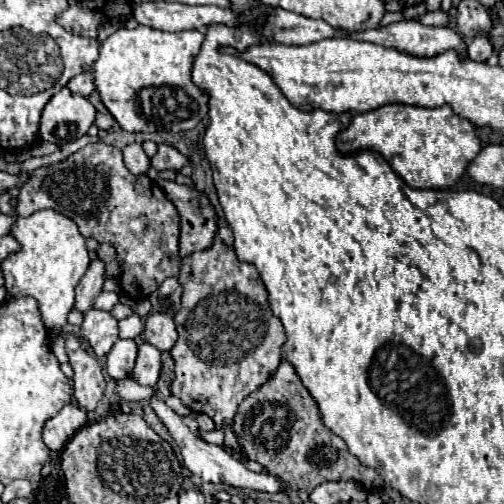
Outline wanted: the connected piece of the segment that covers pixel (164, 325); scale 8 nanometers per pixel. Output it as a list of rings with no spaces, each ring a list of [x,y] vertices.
[[[153,313],[145,319],[145,331],[143,339],[157,347],[159,351],[171,351],[171,347],[177,341],[177,329],[171,315],[165,313]]]

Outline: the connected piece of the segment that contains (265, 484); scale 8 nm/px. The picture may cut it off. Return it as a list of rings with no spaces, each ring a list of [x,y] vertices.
[[[157,393],[151,397],[151,409],[157,413],[157,417],[159,417],[159,419],[165,423],[165,427],[169,429],[169,435],[171,435],[171,437],[175,439],[175,443],[179,445],[181,455],[183,455],[183,461],[185,461],[187,469],[189,469],[193,475],[201,477],[203,481],[225,483],[225,485],[239,487],[239,489],[255,489],[255,491],[267,491],[267,493],[277,493],[277,491],[281,491],[281,481],[279,481],[277,477],[273,477],[273,475],[269,475],[269,473],[265,473],[265,471],[263,471],[263,473],[253,473],[253,471],[249,471],[243,463],[235,461],[223,447],[205,443],[197,433],[193,433],[193,431],[181,421],[181,417],[179,417],[171,407],[165,405],[165,401],[161,401],[161,397],[159,397]]]

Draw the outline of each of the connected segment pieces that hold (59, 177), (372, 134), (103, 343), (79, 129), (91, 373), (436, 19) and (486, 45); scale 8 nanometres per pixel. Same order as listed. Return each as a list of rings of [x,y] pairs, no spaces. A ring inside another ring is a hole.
[[[89,143],[81,151],[71,153],[67,159],[35,169],[25,185],[19,189],[17,203],[13,211],[19,217],[29,217],[29,213],[35,213],[39,209],[53,209],[69,219],[73,219],[81,231],[83,237],[95,237],[99,243],[107,241],[117,249],[117,259],[121,263],[121,275],[119,285],[121,291],[131,297],[133,301],[147,299],[167,277],[179,277],[181,271],[181,257],[179,257],[179,213],[175,205],[165,197],[163,189],[151,181],[145,173],[133,175],[123,163],[123,155],[117,147],[107,143]],[[139,219],[143,223],[143,237],[139,237],[131,229],[131,221]]]
[[[383,105],[379,109],[367,111],[367,113],[355,113],[349,127],[345,127],[341,133],[337,133],[337,149],[343,155],[351,155],[357,151],[377,151],[385,157],[385,161],[393,167],[393,171],[413,189],[447,189],[455,185],[461,175],[467,171],[467,165],[475,159],[475,155],[481,151],[481,141],[475,133],[475,127],[453,113],[449,105],[427,109],[427,107],[415,107],[415,105]]]
[[[89,309],[81,323],[81,337],[87,339],[97,357],[103,357],[119,339],[117,319],[107,311]]]
[[[67,87],[51,97],[41,117],[41,139],[65,145],[87,135],[95,121],[95,107],[87,97],[75,95]]]
[[[67,335],[65,349],[73,367],[73,397],[81,409],[95,411],[101,401],[101,365],[73,335]]]
[[[433,11],[433,13],[427,13],[425,17],[421,17],[419,21],[425,25],[449,25],[449,15],[443,11]]]
[[[479,35],[479,37],[473,37],[467,45],[467,55],[473,59],[473,61],[487,61],[493,53],[493,45],[491,41],[485,37],[485,35]]]

